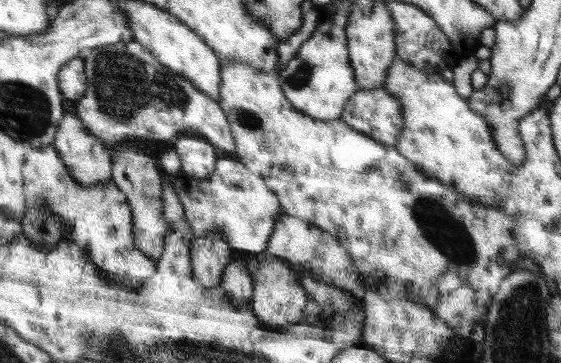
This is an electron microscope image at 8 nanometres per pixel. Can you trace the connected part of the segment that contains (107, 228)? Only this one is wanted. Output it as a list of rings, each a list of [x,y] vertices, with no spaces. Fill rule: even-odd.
[[[52,146],[32,150],[26,157],[22,172],[26,207],[48,207],[56,215],[59,215],[64,223],[62,241],[71,241],[80,245],[80,248],[88,249],[91,259],[107,272],[107,279],[110,279],[112,283],[126,283],[128,287],[136,288],[141,287],[148,278],[152,277],[157,266],[156,261],[135,247],[132,237],[134,210],[132,210],[125,192],[116,187],[114,181],[84,187],[71,175],[66,162],[59,155],[58,150]]]

